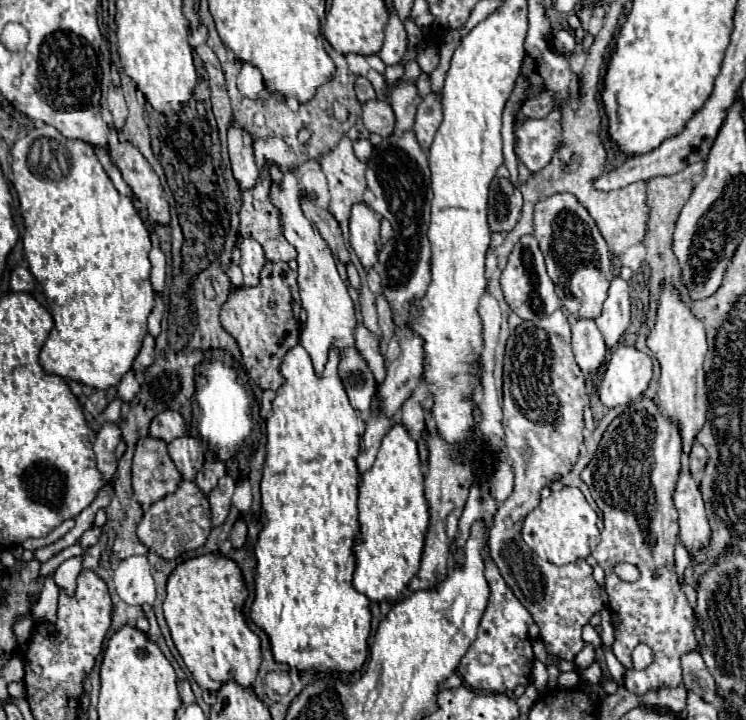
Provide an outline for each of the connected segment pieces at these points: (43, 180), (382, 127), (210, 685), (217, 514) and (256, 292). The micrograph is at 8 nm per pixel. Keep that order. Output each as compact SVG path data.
M44 126L44 128L32 128L24 138L16 140L12 146L12 174L14 174L14 188L18 192L18 200L20 200L20 208L22 208L22 216L24 216L24 256L28 260L28 268L34 274L34 278L42 284L48 308L52 312L54 318L54 328L50 330L42 352L40 352L40 366L44 368L46 374L54 374L60 376L64 380L74 380L78 384L86 384L92 388L110 388L110 386L118 386L120 378L132 368L136 354L142 348L142 340L146 336L146 318L154 306L154 296L152 296L152 286L150 286L150 260L148 260L148 252L150 252L150 238L148 238L148 230L144 228L134 204L126 198L120 196L118 190L114 188L112 180L106 176L102 164L98 162L94 148L86 142L80 140L70 140L64 138L54 126Z
M370 100L362 106L362 122L370 132L390 136L394 132L394 112L388 102Z
M214 552L214 554L204 554L204 556L196 556L196 558L188 558L182 564L178 564L170 578L168 578L168 594L164 600L164 616L172 634L172 640L180 652L180 656L184 658L184 664L188 666L188 670L194 674L196 682L200 684L200 688L204 690L218 690L218 686L222 686L222 682L234 678L238 684L242 686L252 686L254 678L258 676L258 666L262 660L260 654L260 638L248 628L244 616L242 616L242 606L244 600L248 598L248 588L242 576L240 566Z
M222 476L216 484L216 488L208 494L208 500L210 500L210 510L212 510L212 524L218 526L226 520L228 516L228 510L230 510L230 504L232 504L232 492L234 492L234 478L232 476Z
M266 262L260 272L260 282L256 286L232 288L220 310L222 326L226 326L240 344L244 368L262 390L276 390L284 384L280 364L288 350L298 344L302 306L296 276L286 262Z

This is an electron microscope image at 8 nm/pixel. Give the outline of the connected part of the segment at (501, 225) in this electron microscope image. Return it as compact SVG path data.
M494 178L488 198L488 224L492 232L508 232L516 226L522 212L522 192L510 178Z

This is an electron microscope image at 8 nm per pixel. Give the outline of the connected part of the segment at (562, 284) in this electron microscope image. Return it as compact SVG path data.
M552 194L546 200L540 200L534 208L534 236L538 238L540 250L546 260L548 276L556 284L556 292L564 304L564 308L570 312L572 318L596 318L598 310L602 310L602 302L606 300L608 286L610 286L610 250L606 240L602 238L594 218L588 214L588 210L580 204L580 200L574 194Z

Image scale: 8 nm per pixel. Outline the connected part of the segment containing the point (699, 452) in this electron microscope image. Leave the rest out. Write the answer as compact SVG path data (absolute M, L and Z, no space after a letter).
M694 442L690 455L688 456L689 468L692 475L702 472L706 467L706 460L708 460L708 454L706 450Z

